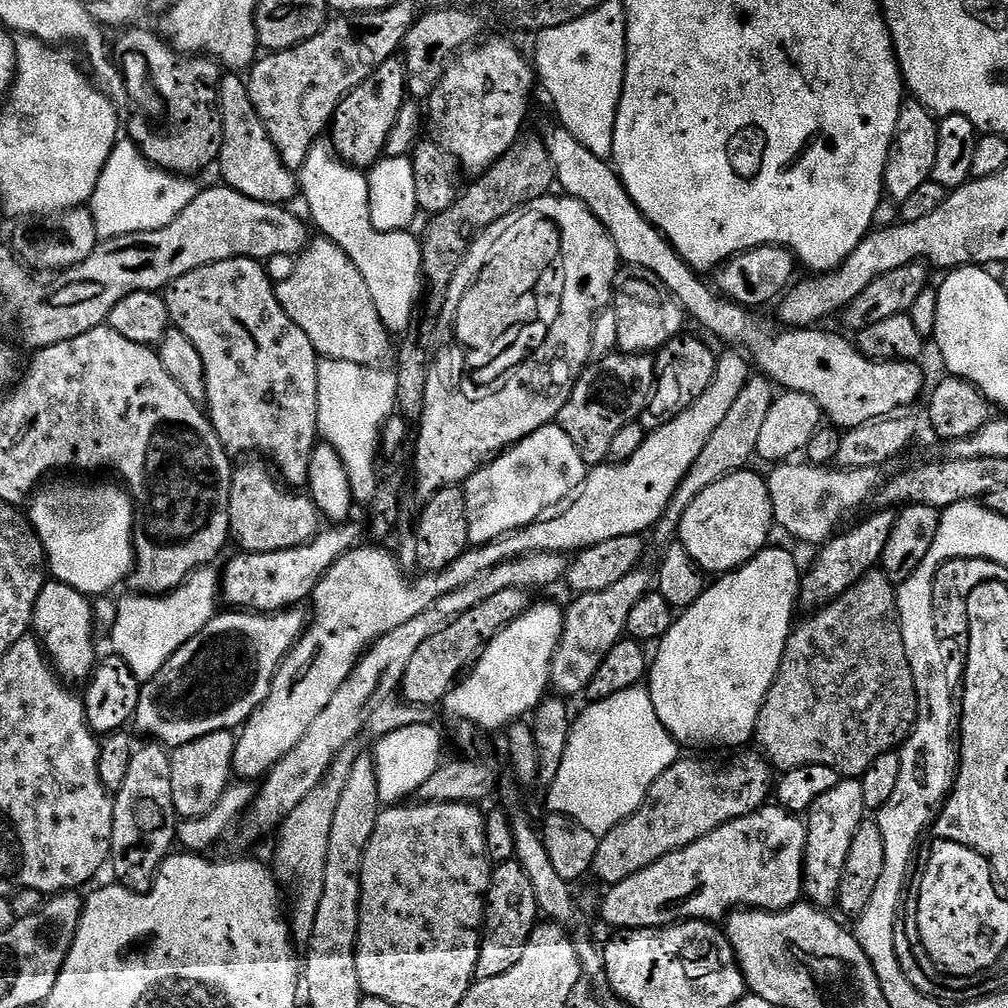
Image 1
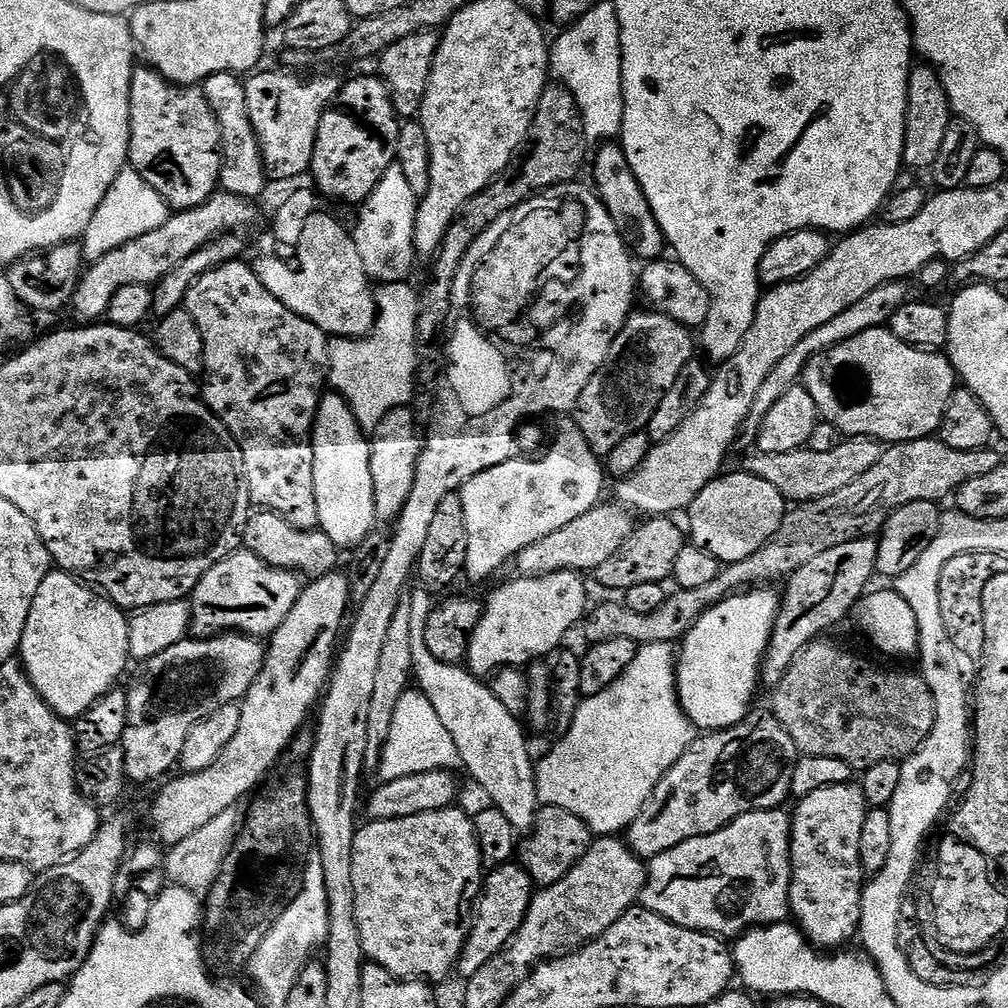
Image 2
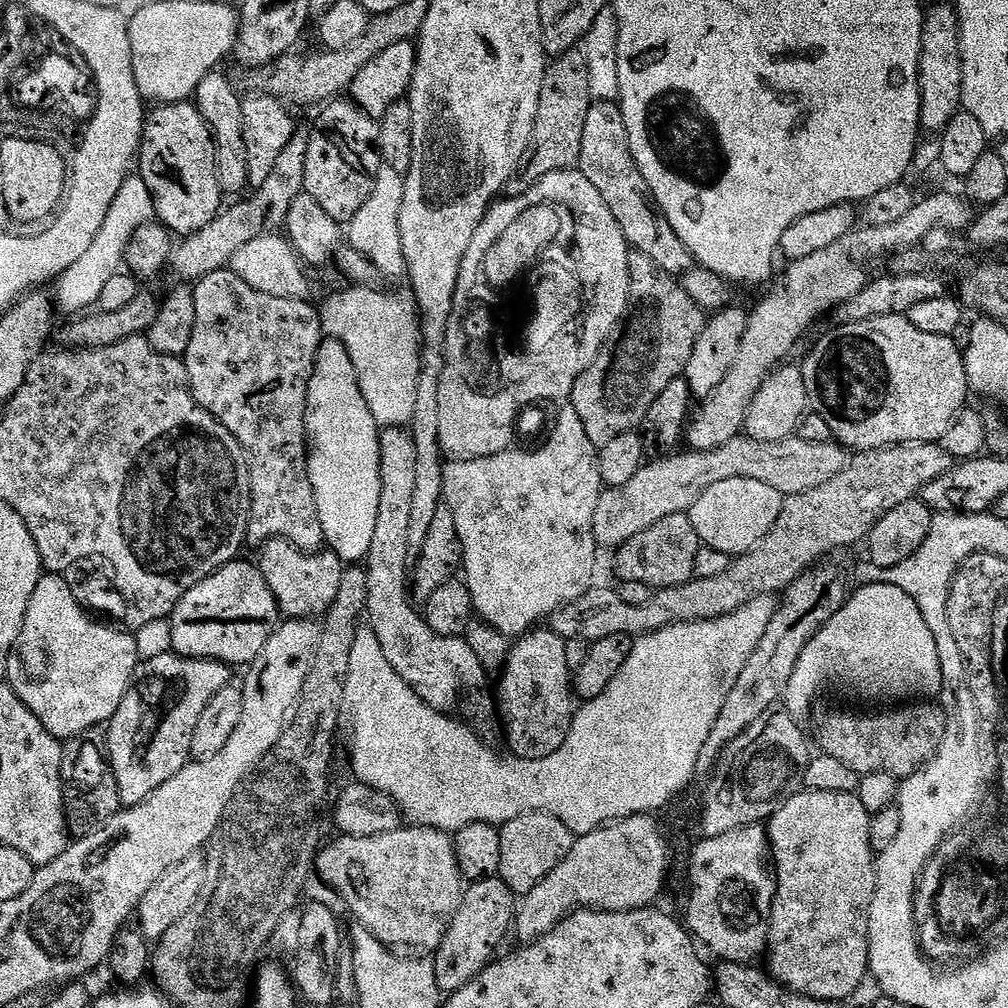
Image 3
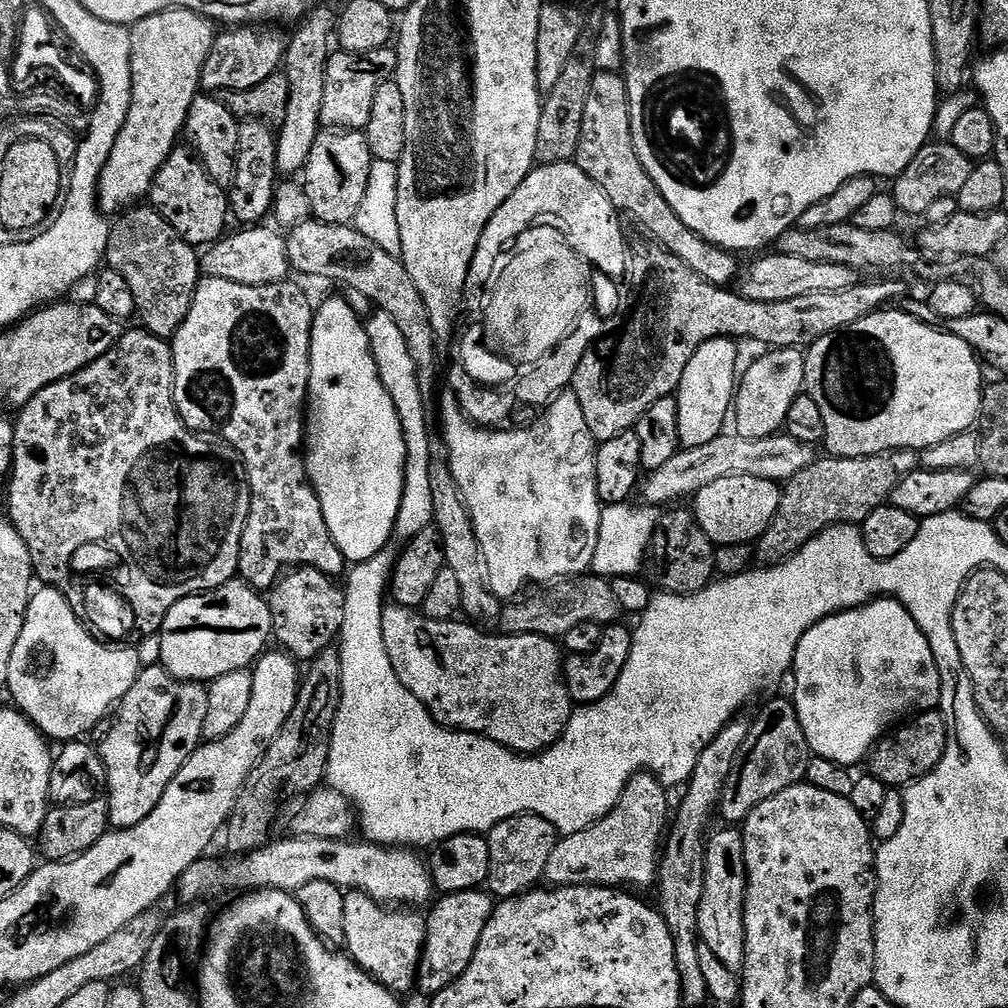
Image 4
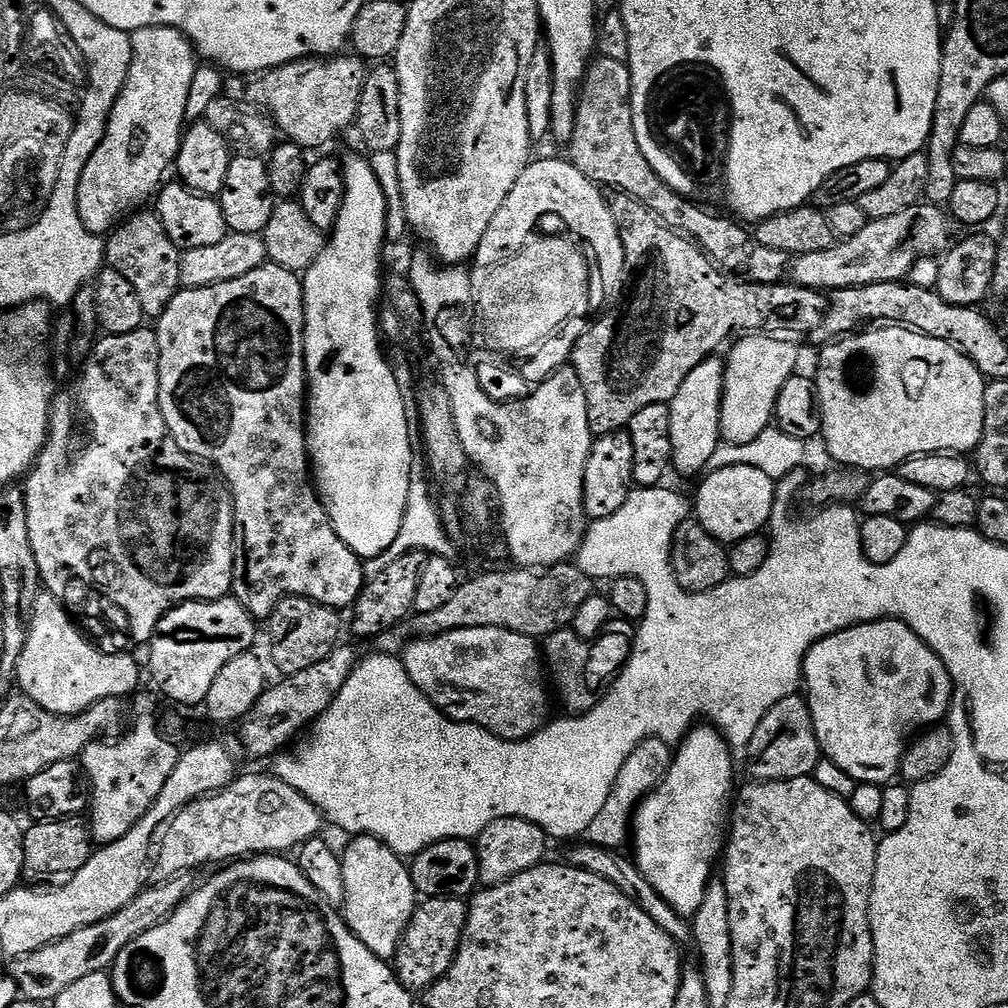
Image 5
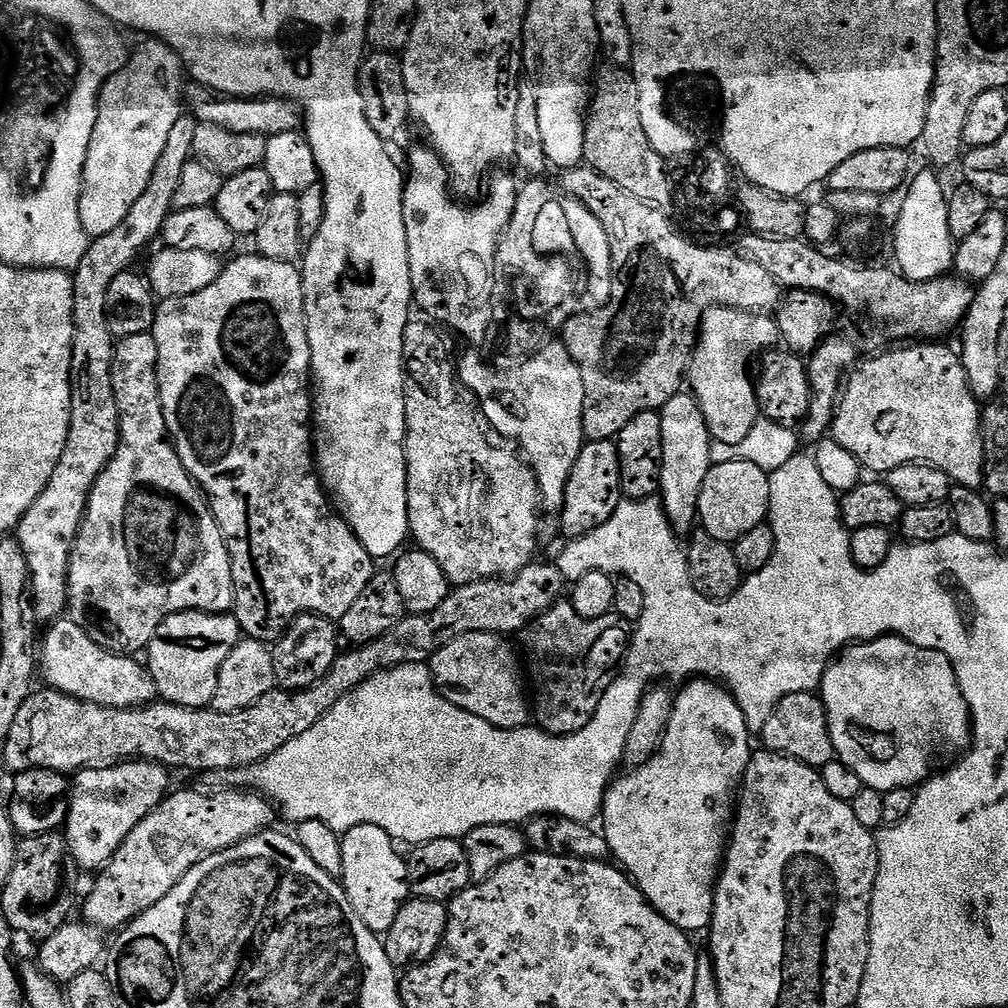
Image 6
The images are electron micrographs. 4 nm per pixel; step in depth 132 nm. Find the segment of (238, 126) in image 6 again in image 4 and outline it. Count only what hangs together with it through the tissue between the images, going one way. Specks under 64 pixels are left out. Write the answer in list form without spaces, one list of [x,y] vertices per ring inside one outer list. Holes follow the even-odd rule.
[[[392,46],[370,50],[369,53],[348,53],[337,51],[330,58],[326,70],[326,94],[322,102],[320,123],[328,130],[359,132],[367,129],[370,110],[374,106],[374,94],[382,82],[396,75],[398,58]]]

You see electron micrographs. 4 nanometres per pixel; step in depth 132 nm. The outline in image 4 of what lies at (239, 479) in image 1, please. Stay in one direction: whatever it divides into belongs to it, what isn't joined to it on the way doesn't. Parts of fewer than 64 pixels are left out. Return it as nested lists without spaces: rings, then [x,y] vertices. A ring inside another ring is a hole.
[[[297,568],[277,580],[267,593],[266,599],[272,615],[272,634],[275,643],[280,643],[277,645],[293,660],[311,662],[337,643],[342,630],[342,618],[346,614],[346,598],[343,587],[333,577],[322,574],[316,568]]]

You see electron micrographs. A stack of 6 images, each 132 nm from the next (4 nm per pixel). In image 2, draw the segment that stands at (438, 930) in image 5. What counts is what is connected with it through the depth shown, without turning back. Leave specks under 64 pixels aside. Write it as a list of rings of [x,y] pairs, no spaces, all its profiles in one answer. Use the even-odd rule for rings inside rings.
[[[519,863],[503,864],[500,868],[491,869],[485,875],[478,907],[474,912],[472,929],[464,944],[460,961],[455,966],[455,971],[461,972],[461,977],[467,978],[478,974],[478,970],[482,970],[482,966],[486,966],[486,962],[490,962],[490,958],[497,956],[512,941],[514,934],[526,918],[533,895],[532,878],[525,868],[520,867]]]

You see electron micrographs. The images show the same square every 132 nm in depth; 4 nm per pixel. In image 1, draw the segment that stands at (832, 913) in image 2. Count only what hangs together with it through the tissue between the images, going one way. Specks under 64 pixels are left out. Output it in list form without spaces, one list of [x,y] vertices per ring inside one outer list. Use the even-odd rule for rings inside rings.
[[[842,778],[834,790],[822,794],[822,798],[818,798],[818,802],[808,809],[803,895],[817,907],[828,910],[836,904],[842,886],[842,874],[846,870],[846,854],[850,854],[850,842],[854,842],[854,834],[865,818],[862,786],[856,778]]]

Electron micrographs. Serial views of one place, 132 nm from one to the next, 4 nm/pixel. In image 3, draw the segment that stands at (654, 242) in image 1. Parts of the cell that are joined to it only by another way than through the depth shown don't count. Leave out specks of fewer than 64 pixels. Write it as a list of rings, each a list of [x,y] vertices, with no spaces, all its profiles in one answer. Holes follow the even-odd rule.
[[[887,316],[886,318],[870,318],[866,322],[858,322],[857,324],[842,324],[836,327],[833,327],[833,332],[828,332],[816,345],[812,348],[812,353],[808,356],[808,368],[806,367],[806,379],[808,382],[808,402],[811,408],[811,411],[817,412],[822,418],[826,418],[826,426],[830,426],[833,437],[845,449],[855,450],[857,453],[869,452],[872,448],[888,448],[892,444],[905,444],[906,442],[938,442],[946,434],[946,430],[954,421],[961,412],[964,411],[966,405],[969,403],[968,396],[970,397],[970,389],[968,386],[968,376],[966,374],[966,366],[964,365],[964,353],[962,351],[961,345],[956,345],[957,342],[951,336],[939,336],[938,334],[925,334],[922,330],[918,330],[918,326],[914,326],[910,323],[907,316]]]

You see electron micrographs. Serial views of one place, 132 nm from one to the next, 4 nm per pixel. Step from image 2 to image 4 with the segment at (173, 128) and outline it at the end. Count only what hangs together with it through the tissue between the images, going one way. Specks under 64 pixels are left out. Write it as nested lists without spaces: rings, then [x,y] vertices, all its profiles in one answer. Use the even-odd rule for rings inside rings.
[[[188,146],[173,148],[172,153],[166,158],[162,170],[158,170],[158,174],[152,183],[150,204],[158,214],[162,214],[162,218],[166,218],[166,222],[170,222],[170,226],[174,226],[174,230],[185,242],[193,246],[215,244],[225,235],[226,229],[224,227],[227,226],[228,220],[230,221],[230,200],[225,189],[219,188],[210,178],[210,174],[206,174],[206,170],[201,166],[199,159]]]

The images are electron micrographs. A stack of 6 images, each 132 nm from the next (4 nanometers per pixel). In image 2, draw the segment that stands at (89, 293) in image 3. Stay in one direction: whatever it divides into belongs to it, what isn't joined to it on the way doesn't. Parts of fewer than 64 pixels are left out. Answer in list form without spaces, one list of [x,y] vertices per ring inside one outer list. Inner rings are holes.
[[[125,167],[118,178],[114,178],[114,186],[106,190],[106,198],[102,198],[102,206],[98,206],[90,226],[86,226],[82,237],[85,261],[98,261],[110,254],[110,250],[118,250],[118,246],[142,238],[142,234],[150,234],[150,230],[158,230],[158,226],[168,221],[169,215],[168,203],[158,190],[150,187],[135,168]]]

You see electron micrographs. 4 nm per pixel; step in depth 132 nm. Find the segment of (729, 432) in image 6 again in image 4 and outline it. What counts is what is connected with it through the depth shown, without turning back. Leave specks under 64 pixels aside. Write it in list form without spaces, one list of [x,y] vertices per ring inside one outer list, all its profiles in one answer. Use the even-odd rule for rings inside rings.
[[[781,348],[779,350],[765,351],[765,356],[760,356],[748,369],[743,369],[742,375],[738,380],[738,387],[736,390],[736,398],[734,401],[734,424],[736,420],[736,428],[734,428],[735,435],[746,438],[747,440],[757,440],[758,438],[766,438],[767,436],[775,436],[787,425],[788,415],[790,414],[790,406],[794,406],[794,398],[798,398],[805,391],[804,387],[804,357],[805,353],[799,348]]]

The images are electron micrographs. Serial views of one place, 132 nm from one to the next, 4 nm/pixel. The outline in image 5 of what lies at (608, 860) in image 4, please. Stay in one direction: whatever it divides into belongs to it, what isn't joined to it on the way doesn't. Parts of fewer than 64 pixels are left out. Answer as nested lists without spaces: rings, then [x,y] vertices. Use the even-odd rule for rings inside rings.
[[[653,738],[645,740],[626,758],[622,770],[618,770],[618,778],[614,778],[614,786],[610,790],[610,798],[602,810],[598,810],[598,818],[584,831],[583,839],[589,844],[596,844],[599,848],[613,850],[623,849],[623,844],[629,843],[634,832],[634,817],[641,802],[645,800],[656,787],[663,782],[666,774],[672,768],[674,759],[673,749],[665,740]]]

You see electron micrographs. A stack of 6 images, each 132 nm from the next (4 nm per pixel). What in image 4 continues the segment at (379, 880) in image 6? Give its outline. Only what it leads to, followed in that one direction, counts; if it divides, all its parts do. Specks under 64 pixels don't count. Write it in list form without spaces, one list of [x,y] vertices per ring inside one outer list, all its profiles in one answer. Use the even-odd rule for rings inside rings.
[[[355,890],[345,895],[346,938],[343,947],[347,955],[366,974],[370,974],[382,986],[397,994],[404,994],[417,987],[420,959],[428,933],[428,922],[416,910],[393,910],[374,902],[364,893]]]

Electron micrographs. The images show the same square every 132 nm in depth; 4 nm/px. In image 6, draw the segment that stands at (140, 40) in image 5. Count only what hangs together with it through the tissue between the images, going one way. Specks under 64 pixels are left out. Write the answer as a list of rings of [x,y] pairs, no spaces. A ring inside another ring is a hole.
[[[159,38],[147,42],[149,44],[142,45],[137,52],[129,55],[123,70],[110,77],[100,92],[97,125],[86,154],[84,185],[80,195],[82,226],[90,238],[110,234],[110,230],[118,227],[122,218],[130,214],[138,198],[142,198],[146,186],[150,186],[154,168],[162,158],[162,150],[166,150],[170,130],[174,130],[174,122],[178,122],[186,104],[186,69],[179,54]]]

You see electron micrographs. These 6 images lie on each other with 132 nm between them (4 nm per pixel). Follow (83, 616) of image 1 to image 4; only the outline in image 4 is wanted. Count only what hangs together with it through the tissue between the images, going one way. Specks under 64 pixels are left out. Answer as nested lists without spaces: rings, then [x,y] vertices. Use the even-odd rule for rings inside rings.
[[[40,586],[33,591],[32,599],[28,601],[28,609],[26,610],[26,618],[22,626],[22,634],[18,634],[18,642],[14,642],[14,654],[10,654],[10,666],[8,667],[8,687],[7,695],[12,695],[11,703],[15,705],[19,711],[28,717],[28,721],[40,731],[49,741],[55,742],[76,742],[87,734],[91,728],[96,728],[104,720],[104,715],[108,711],[111,713],[123,701],[124,695],[130,690],[130,686],[134,686],[134,682],[140,676],[141,665],[139,662],[139,654],[137,649],[132,646],[113,646],[108,642],[101,642],[93,633],[81,624],[80,619],[74,614],[71,603],[63,591],[56,586]]]

